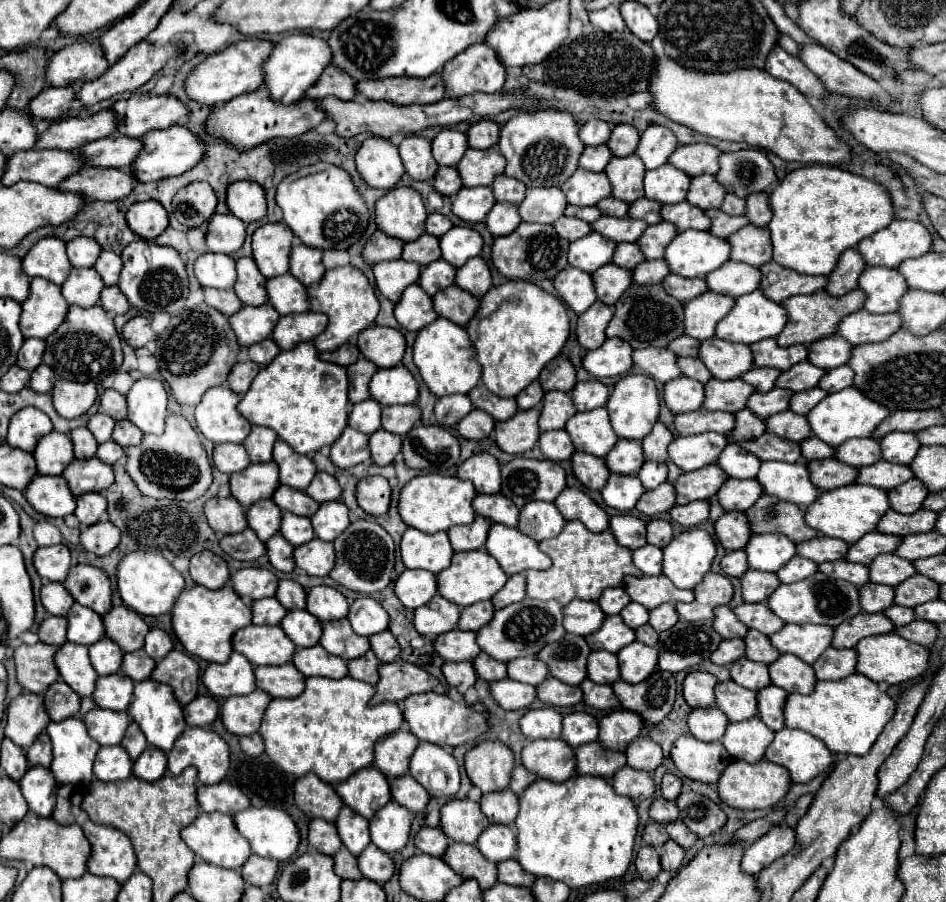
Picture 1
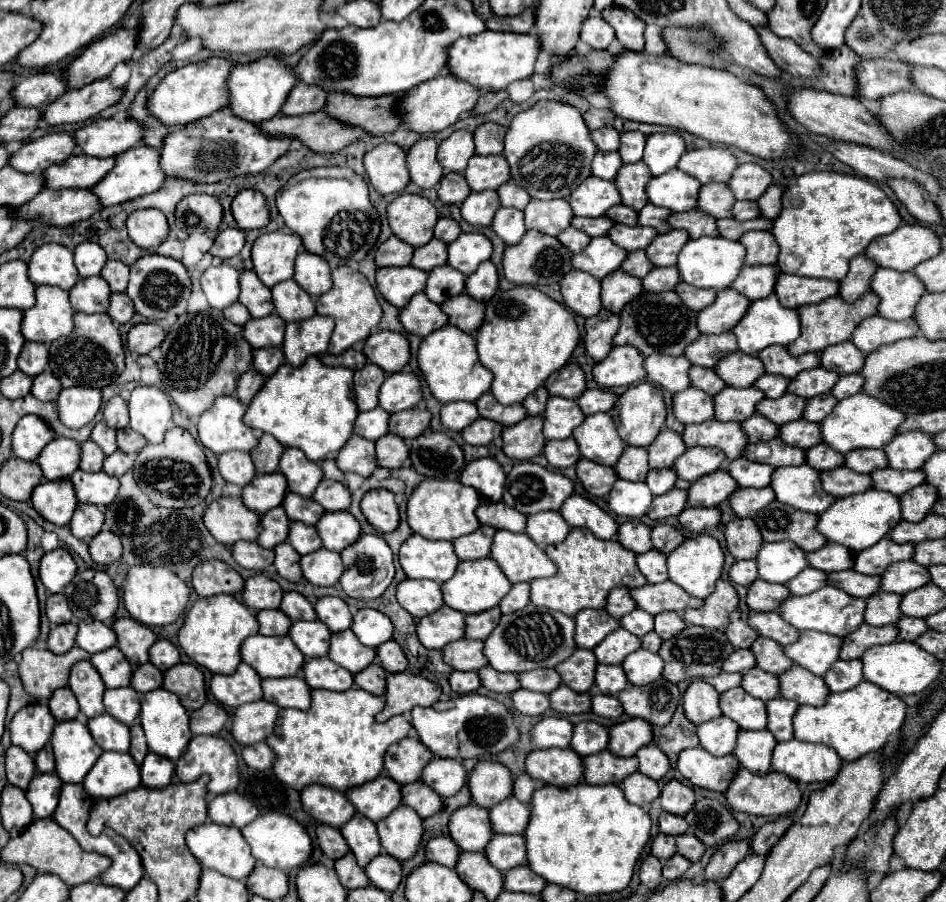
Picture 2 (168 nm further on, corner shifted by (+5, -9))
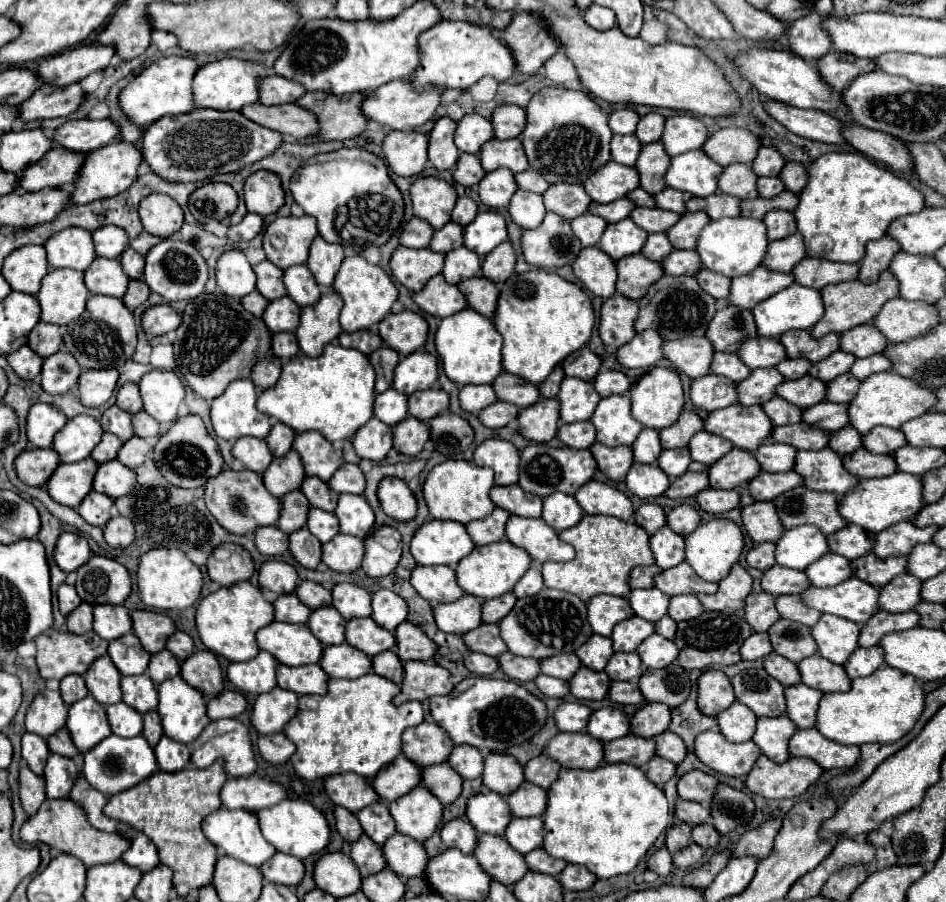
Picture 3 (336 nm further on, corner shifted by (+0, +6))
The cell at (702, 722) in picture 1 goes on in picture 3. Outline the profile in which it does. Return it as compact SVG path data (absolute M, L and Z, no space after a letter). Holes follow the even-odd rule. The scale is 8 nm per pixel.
M734 702L716 716L716 722L728 742L746 742L754 734L756 714L744 704Z

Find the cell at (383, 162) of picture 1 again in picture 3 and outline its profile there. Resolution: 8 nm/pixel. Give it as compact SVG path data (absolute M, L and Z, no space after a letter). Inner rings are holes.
M392 130L382 142L386 164L396 176L420 174L428 160L426 148L428 148L428 136L420 132Z

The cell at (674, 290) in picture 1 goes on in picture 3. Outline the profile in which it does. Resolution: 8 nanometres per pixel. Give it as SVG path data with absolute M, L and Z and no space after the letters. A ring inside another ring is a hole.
M702 268L696 274L696 280L698 280L700 288L714 298L726 298L730 292L730 278L728 276L722 276L722 274L716 274L716 272Z

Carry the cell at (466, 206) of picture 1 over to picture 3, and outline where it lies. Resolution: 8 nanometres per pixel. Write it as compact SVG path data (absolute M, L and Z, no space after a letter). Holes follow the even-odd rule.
M506 168L488 172L478 184L478 196L482 204L494 210L504 210L516 190L518 186L514 184L514 174Z

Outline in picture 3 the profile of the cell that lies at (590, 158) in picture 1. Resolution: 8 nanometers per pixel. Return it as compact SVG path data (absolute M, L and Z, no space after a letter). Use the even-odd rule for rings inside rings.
M634 134L612 136L612 142L610 142L612 160L618 162L618 164L624 164L624 166L634 166L636 164L640 148L642 148L642 144L636 140Z

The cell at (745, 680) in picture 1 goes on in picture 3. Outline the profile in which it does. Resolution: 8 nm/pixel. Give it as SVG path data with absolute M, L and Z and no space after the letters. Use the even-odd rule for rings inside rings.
M770 652L764 658L764 670L776 678L782 686L792 686L800 682L800 674L798 674L798 666L782 656L778 656L776 652Z

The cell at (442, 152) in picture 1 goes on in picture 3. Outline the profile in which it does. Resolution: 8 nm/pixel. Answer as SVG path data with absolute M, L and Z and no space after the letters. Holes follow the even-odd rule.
M466 114L462 120L458 120L454 144L460 152L476 154L484 142L488 142L494 136L490 120L482 118L480 114Z

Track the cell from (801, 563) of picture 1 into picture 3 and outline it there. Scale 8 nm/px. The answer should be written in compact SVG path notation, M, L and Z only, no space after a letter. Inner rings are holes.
M832 552L818 558L804 572L810 578L812 586L834 586L834 584L840 584L840 582L844 582L846 578L852 576L850 560L844 558L844 556L832 554Z

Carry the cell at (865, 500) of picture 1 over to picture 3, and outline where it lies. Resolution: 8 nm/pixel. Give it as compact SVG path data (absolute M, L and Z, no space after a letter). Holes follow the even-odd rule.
M894 472L884 478L870 478L870 480L860 480L856 488L846 492L840 500L838 512L848 524L856 524L864 528L866 532L880 532L890 528L892 524L900 520L912 520L916 512L922 506L922 496L920 496L920 476L910 476L904 472Z

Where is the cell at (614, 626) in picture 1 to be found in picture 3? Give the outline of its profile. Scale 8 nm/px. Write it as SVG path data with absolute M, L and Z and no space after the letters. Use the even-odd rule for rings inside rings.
M632 616L630 620L622 620L614 626L610 640L614 652L634 652L650 634L654 634L654 624L638 616Z

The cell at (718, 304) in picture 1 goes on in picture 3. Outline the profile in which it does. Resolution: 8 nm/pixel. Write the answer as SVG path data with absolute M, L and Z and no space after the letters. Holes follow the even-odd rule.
M758 266L754 272L750 272L746 276L736 276L732 280L728 304L736 306L736 308L752 310L758 302L770 298L772 294L790 286L792 282L794 282L794 278L790 274L778 274L778 272L770 272L762 266Z

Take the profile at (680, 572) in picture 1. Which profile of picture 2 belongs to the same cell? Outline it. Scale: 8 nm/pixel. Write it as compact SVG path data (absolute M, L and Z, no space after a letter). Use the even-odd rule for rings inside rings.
M697 535L697 537L685 539L683 545L679 545L673 553L667 555L669 579L675 581L677 585L681 585L693 597L701 597L701 599L705 599L707 595L711 595L715 591L715 583L721 577L723 565L725 565L725 553L723 553L719 541L713 539L711 535Z

